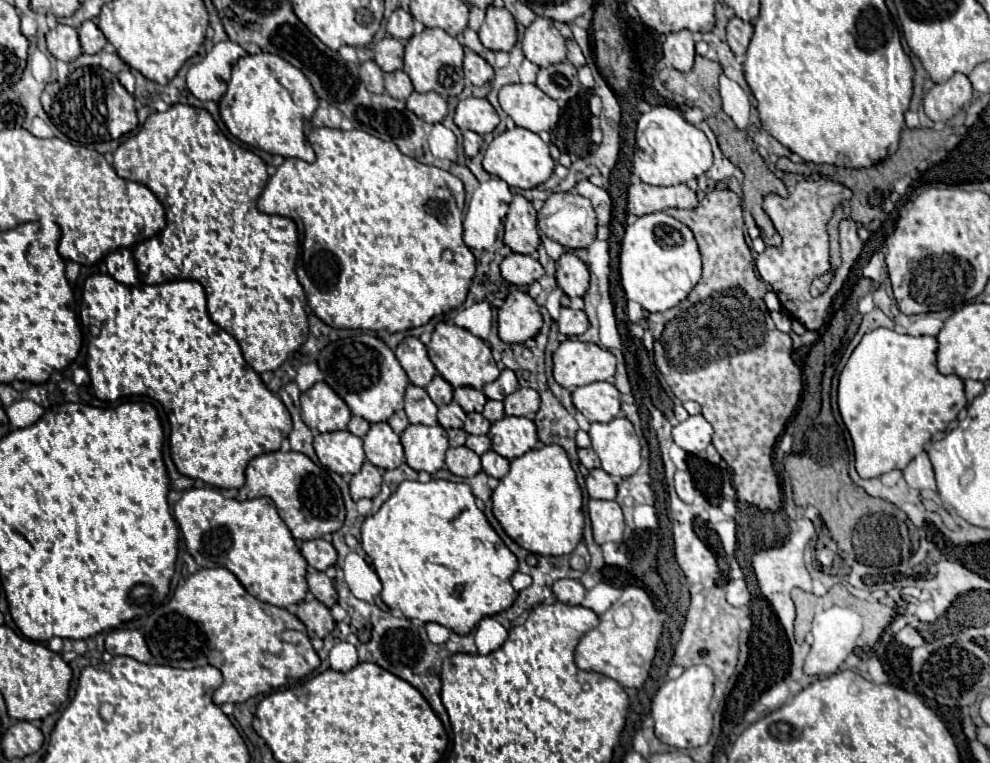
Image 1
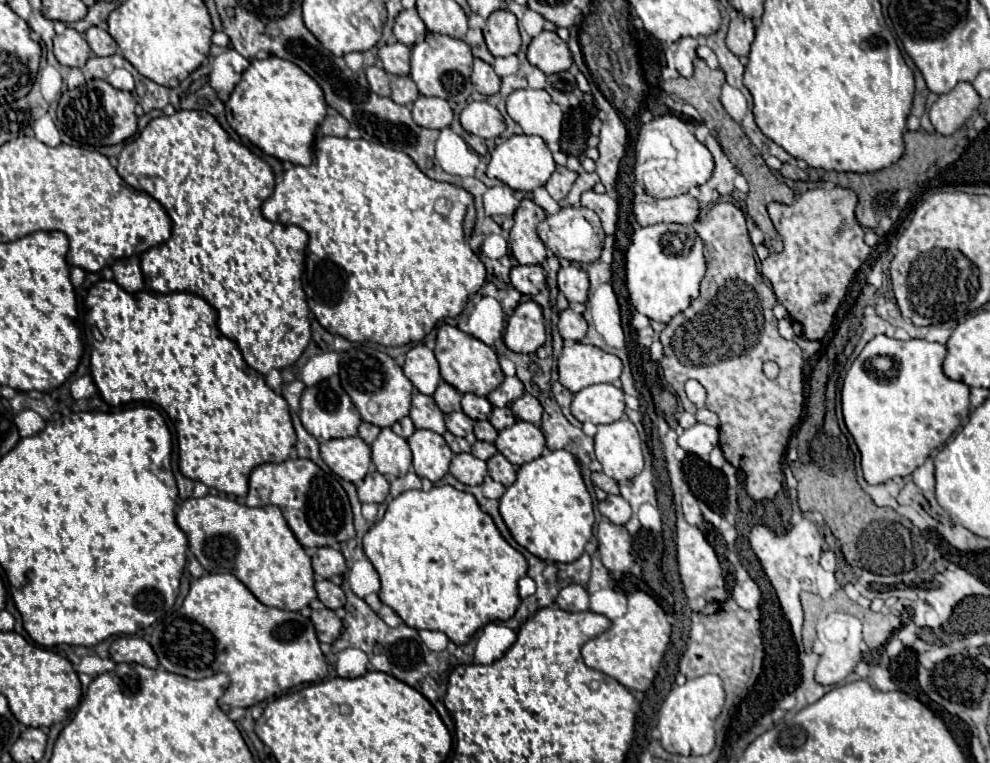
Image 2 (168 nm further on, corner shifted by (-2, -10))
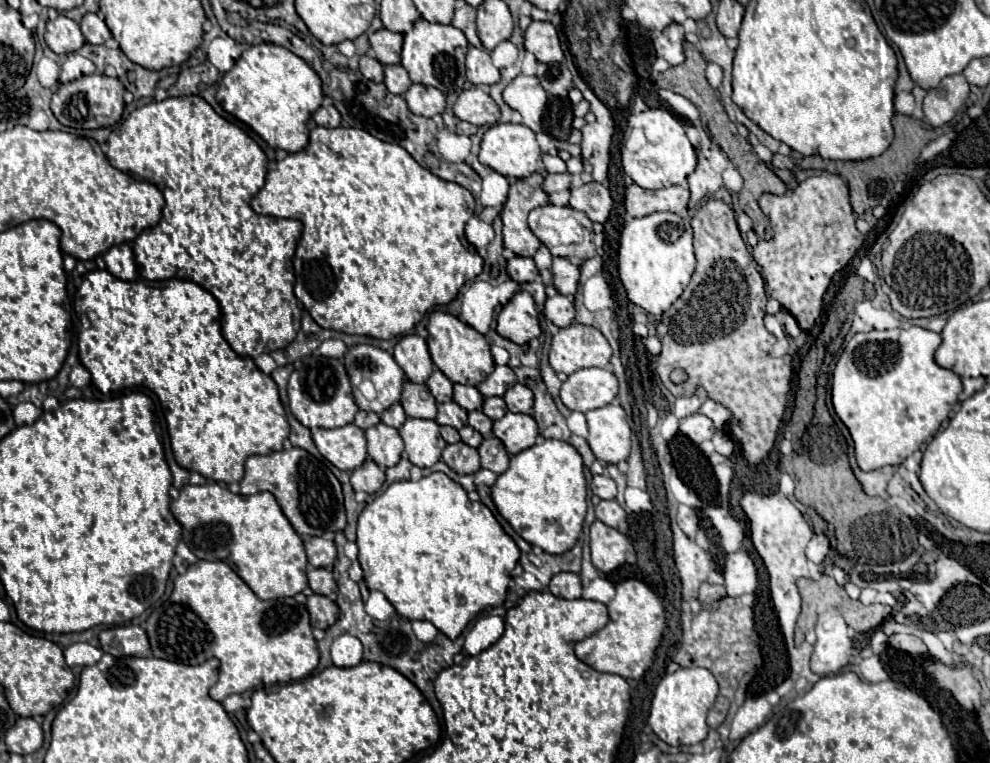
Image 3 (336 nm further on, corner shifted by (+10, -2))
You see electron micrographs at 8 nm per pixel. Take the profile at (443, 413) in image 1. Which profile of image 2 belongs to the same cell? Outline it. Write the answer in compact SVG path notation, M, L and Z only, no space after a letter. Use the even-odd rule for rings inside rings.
M464 412L446 414L446 428L448 428L454 436L468 438L468 436L472 434L472 426L474 426L474 422L472 422Z

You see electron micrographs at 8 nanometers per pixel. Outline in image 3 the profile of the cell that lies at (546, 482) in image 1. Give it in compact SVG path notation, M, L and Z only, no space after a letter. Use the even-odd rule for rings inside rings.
M542 440L532 448L522 450L510 458L510 468L498 476L492 486L492 500L504 520L530 544L540 546L548 554L562 554L570 550L582 534L582 522L586 516L586 478L584 462L578 450L562 440Z

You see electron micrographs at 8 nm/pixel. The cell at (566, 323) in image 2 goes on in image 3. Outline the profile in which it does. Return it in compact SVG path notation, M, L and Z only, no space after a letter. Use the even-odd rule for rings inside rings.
M556 294L556 296L546 300L546 304L544 304L544 316L548 320L552 320L560 328L570 326L572 320L574 320L574 304L572 304L572 300L568 296Z

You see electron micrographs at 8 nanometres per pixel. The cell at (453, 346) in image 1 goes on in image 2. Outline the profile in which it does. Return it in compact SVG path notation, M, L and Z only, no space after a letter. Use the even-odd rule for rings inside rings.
M442 324L438 328L438 338L436 338L436 348L434 348L434 356L440 364L440 374L442 378L454 386L460 394L476 394L476 396L488 396L494 388L498 388L498 384L502 384L504 380L504 372L500 370L498 364L498 356L494 352L494 348L482 344L480 340L476 340L474 336L458 330L456 326L450 324Z

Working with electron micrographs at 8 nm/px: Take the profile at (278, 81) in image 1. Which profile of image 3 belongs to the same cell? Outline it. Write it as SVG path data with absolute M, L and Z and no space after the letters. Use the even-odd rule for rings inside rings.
M258 44L242 52L234 68L222 78L216 100L226 112L236 116L240 122L248 124L256 134L260 134L272 148L282 148L286 152L300 152L306 148L308 122L312 114L320 108L322 80L300 56L278 44Z

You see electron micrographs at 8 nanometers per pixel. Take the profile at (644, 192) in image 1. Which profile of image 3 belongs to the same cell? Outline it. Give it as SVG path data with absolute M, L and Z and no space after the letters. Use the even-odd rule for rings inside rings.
M638 184L626 188L626 212L632 218L642 218L652 212L674 212L686 210L690 192L682 186L670 186L662 190L644 190Z

